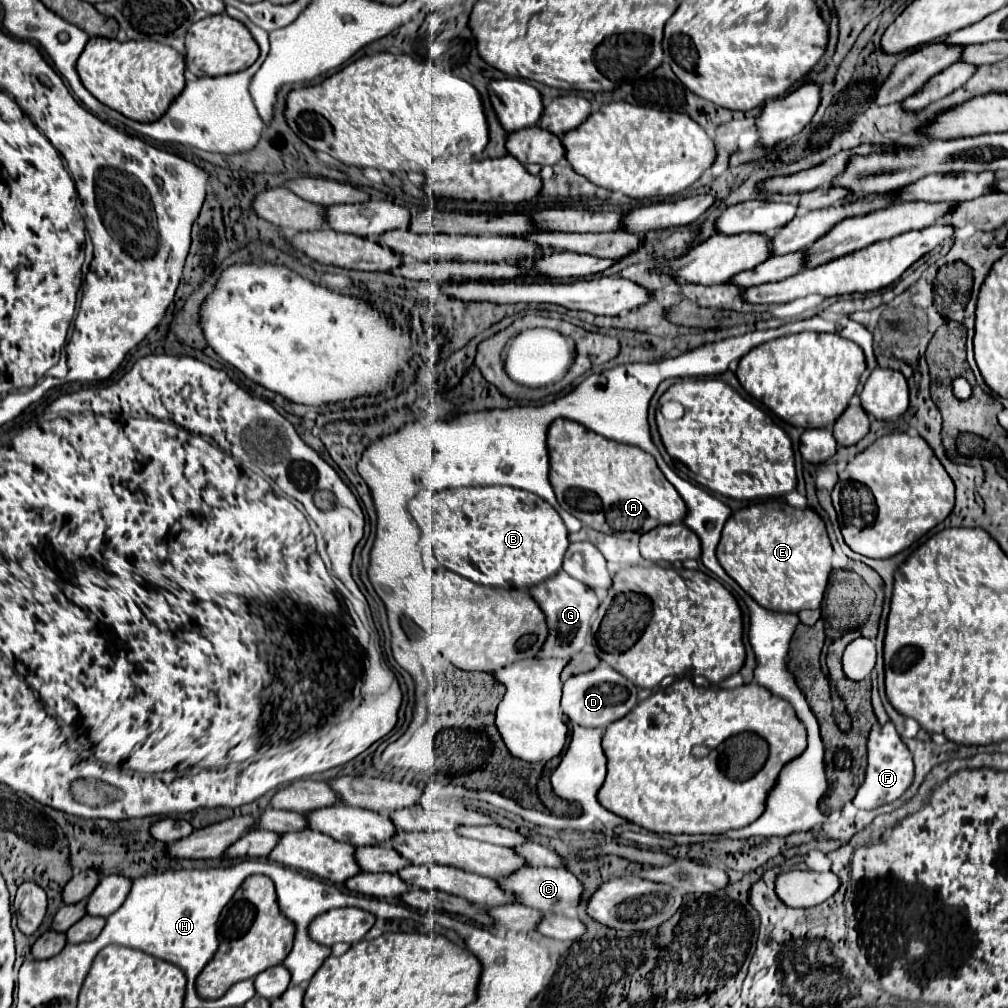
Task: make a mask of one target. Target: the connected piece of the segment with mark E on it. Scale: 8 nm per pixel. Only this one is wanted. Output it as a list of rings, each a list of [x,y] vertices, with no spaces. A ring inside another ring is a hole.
[[[775,499],[747,505],[729,517],[717,553],[727,575],[761,607],[783,613],[821,607],[831,575],[833,547],[823,519],[813,509],[795,509]]]

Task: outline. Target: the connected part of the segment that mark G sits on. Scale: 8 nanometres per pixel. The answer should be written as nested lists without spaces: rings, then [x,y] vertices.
[[[561,569],[559,573],[555,573],[555,577],[549,577],[547,581],[543,581],[539,585],[533,585],[529,589],[529,593],[537,601],[537,605],[543,609],[543,613],[547,617],[547,627],[549,627],[547,641],[545,641],[543,649],[539,649],[537,657],[569,659],[575,653],[579,653],[585,647],[585,639],[587,639],[587,633],[591,629],[593,613],[599,607],[595,591],[591,587],[587,587],[585,583],[573,579],[571,575],[567,575]]]

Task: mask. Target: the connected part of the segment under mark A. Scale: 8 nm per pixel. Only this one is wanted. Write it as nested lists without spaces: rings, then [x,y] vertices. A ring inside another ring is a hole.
[[[555,419],[551,423],[547,433],[547,447],[549,447],[549,463],[551,463],[549,481],[557,495],[557,501],[567,513],[577,517],[583,525],[609,535],[637,539],[643,533],[647,533],[647,529],[683,521],[687,513],[683,499],[679,497],[675,487],[665,479],[655,459],[643,449],[605,439],[589,431],[581,423],[575,423],[569,419]]]

